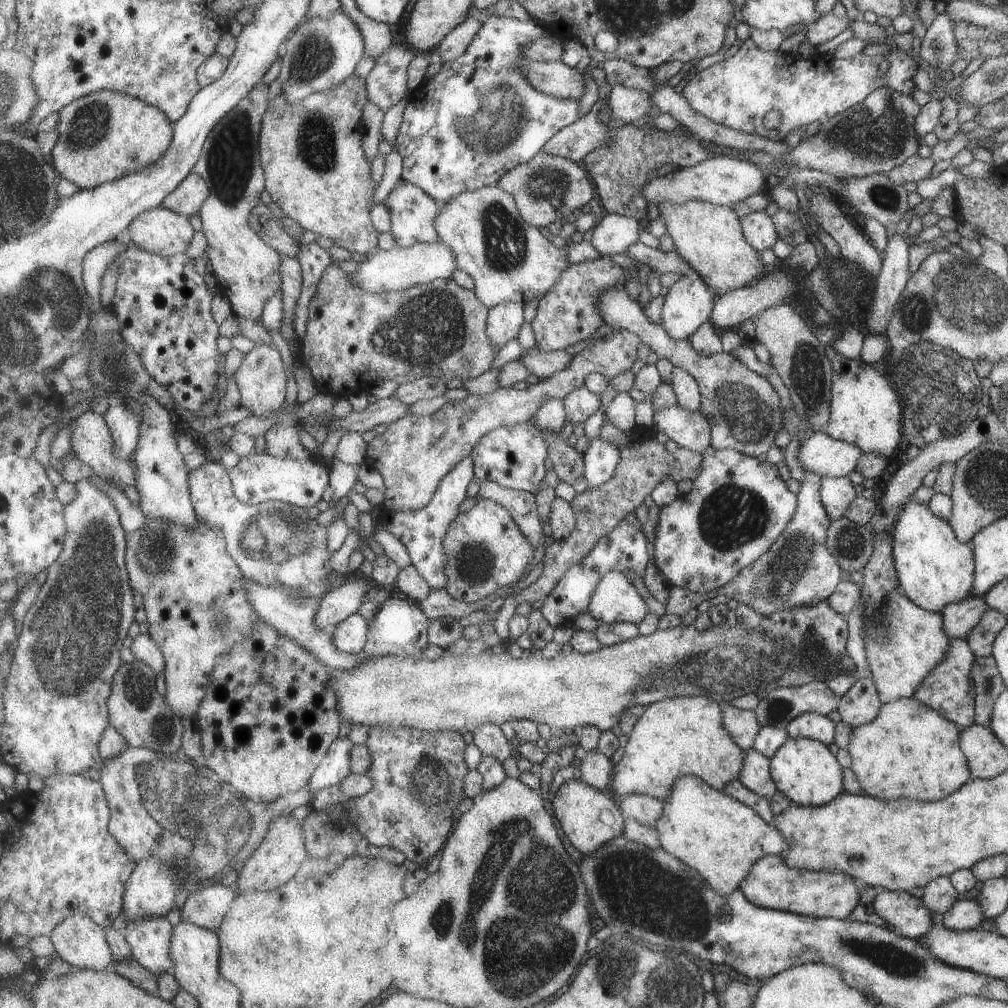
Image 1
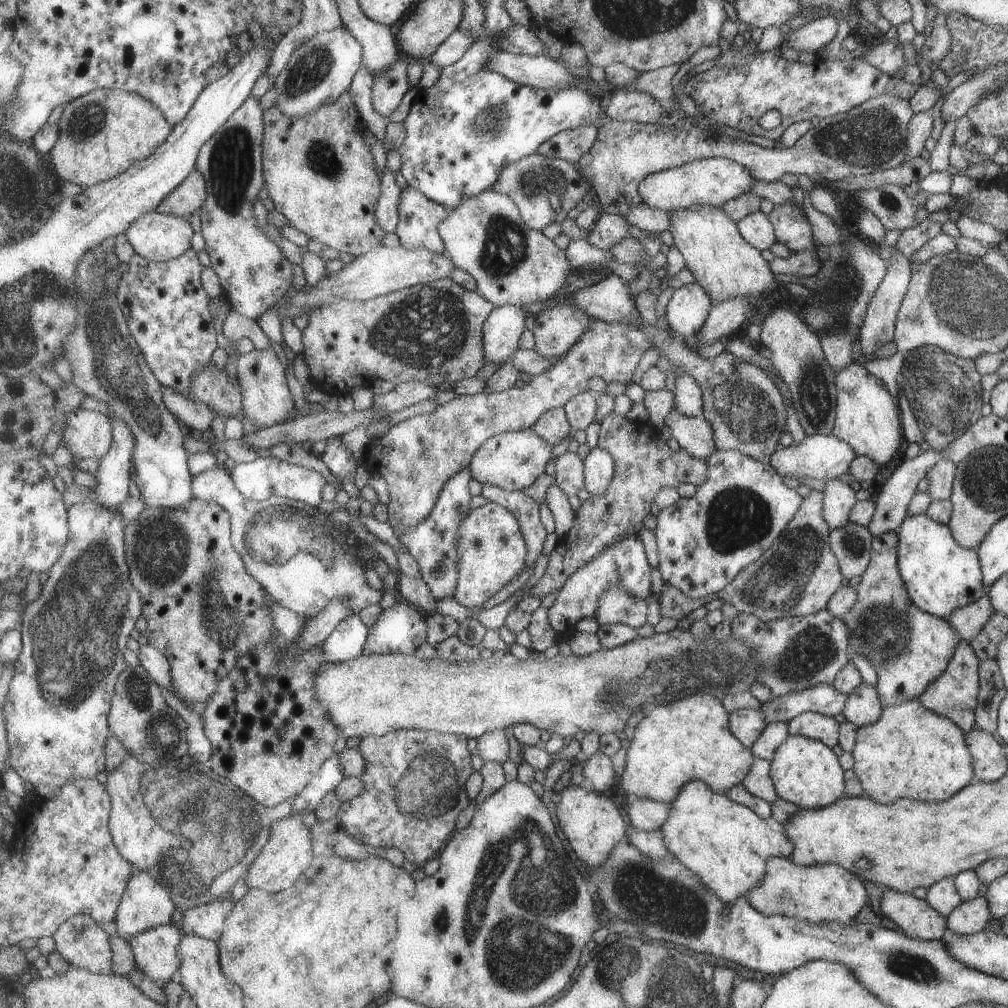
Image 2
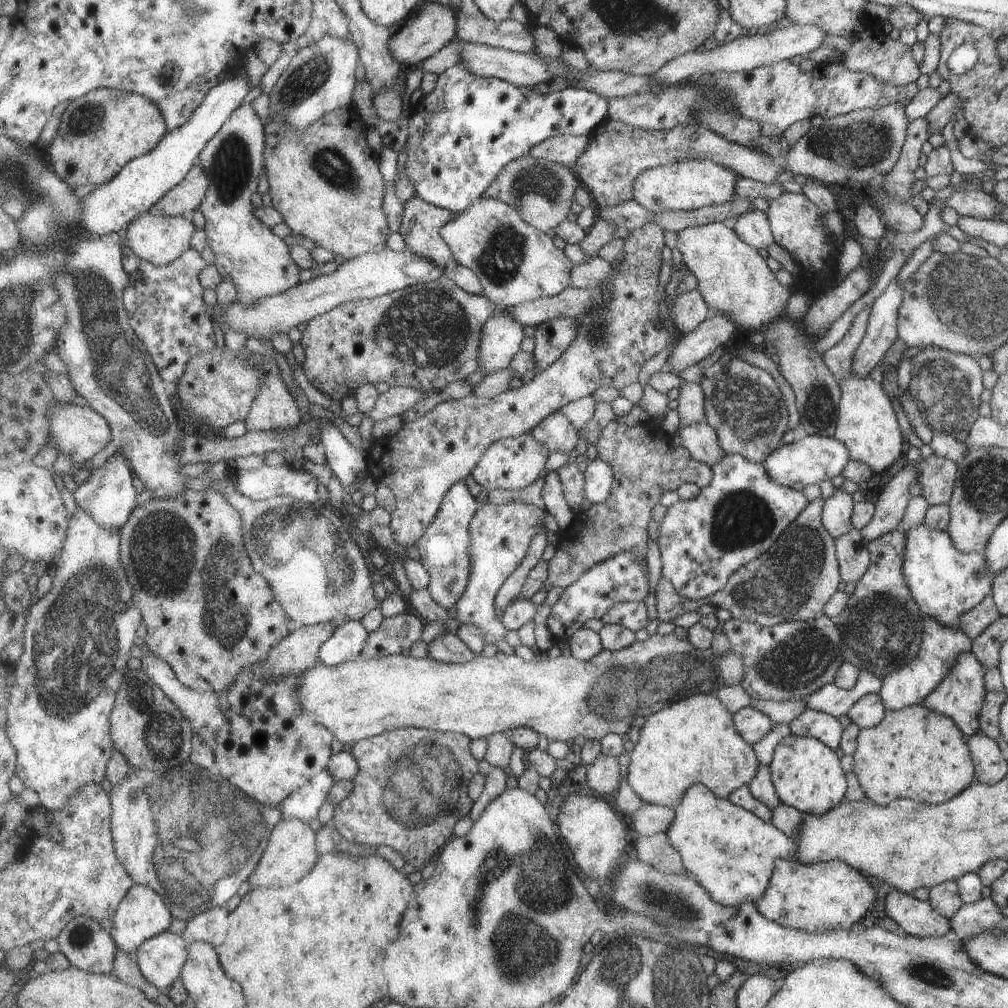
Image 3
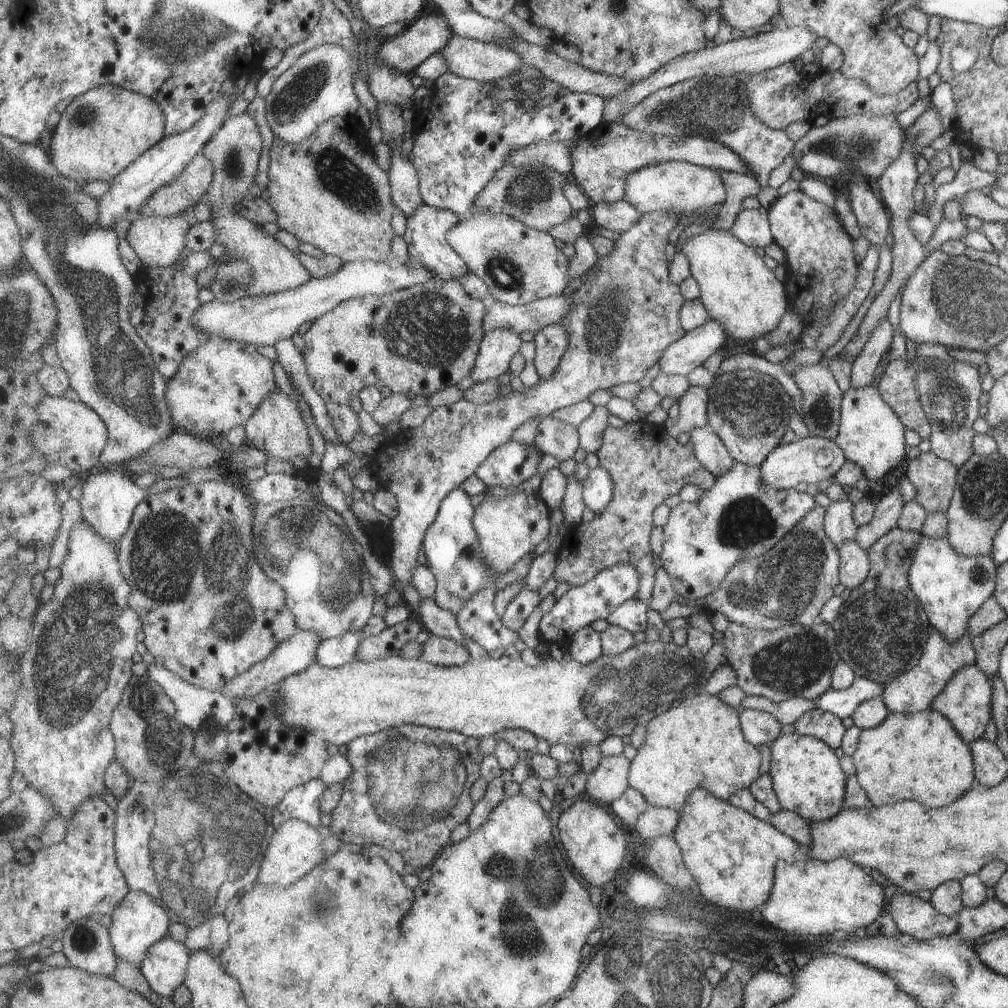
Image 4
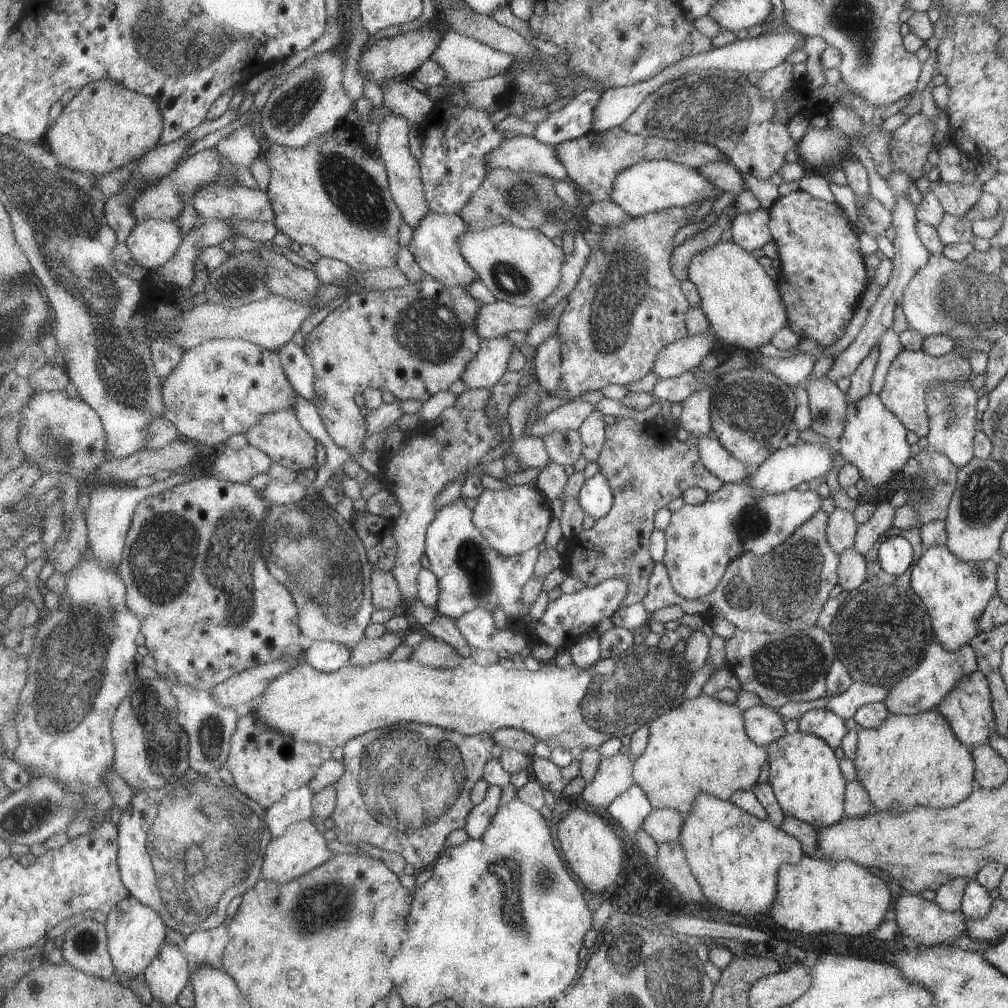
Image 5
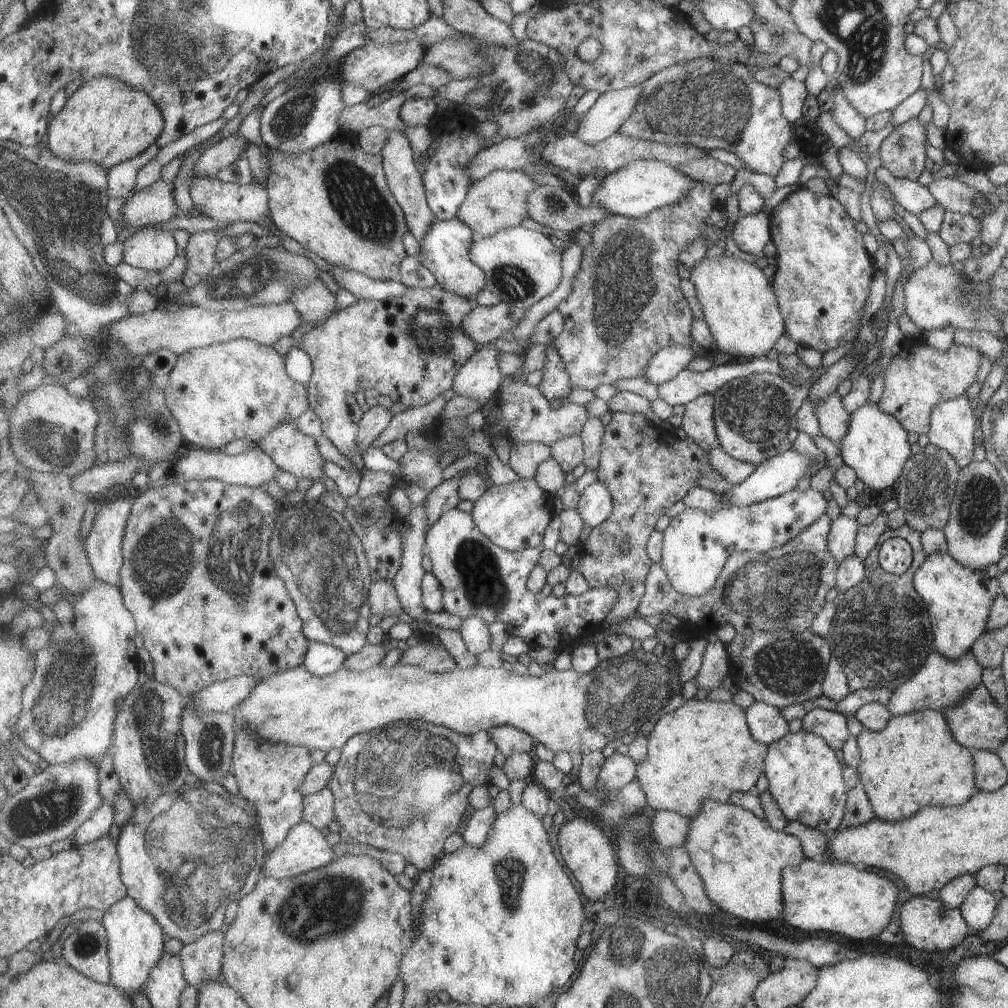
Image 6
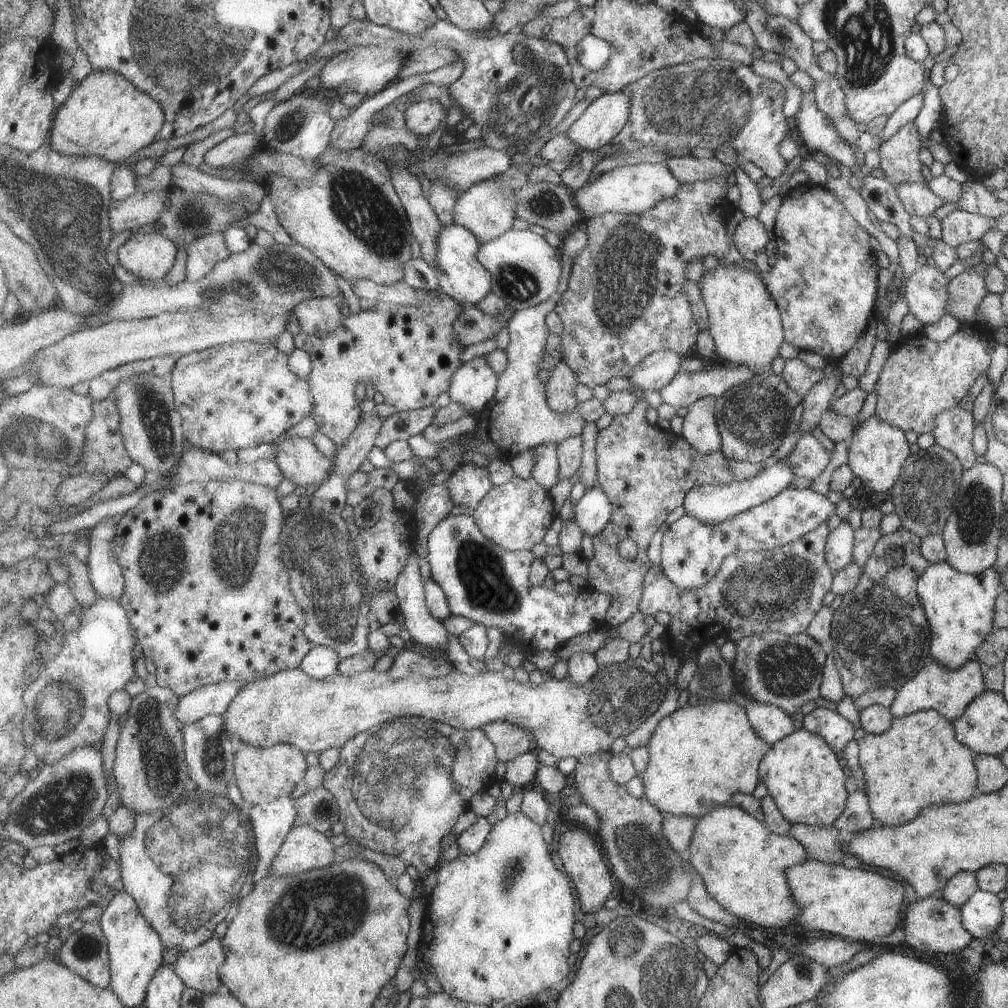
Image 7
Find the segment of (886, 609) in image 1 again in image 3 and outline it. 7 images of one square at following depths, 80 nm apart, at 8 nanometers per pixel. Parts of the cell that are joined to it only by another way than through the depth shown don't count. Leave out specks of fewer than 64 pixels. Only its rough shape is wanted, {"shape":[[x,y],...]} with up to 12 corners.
{"shape":[[922,616],[911,662],[884,676],[885,711],[921,705],[972,641]]}

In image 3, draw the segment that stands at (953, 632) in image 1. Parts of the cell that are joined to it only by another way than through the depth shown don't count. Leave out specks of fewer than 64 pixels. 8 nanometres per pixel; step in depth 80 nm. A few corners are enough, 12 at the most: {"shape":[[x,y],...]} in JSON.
{"shape":[[992,595],[960,616],[972,641],[1000,616]]}

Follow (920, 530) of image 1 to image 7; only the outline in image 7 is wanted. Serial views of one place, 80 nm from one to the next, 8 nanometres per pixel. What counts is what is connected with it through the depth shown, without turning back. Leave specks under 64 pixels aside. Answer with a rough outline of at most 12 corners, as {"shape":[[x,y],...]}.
{"shape":[[930,564],[916,591],[933,661],[956,669],[993,629],[992,566]]}

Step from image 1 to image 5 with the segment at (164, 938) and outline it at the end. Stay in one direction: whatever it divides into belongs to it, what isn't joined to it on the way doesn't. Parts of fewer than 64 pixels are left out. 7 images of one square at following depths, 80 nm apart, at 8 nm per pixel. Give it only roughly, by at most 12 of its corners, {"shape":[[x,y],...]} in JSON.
{"shape":[[165,942],[144,977],[154,998],[172,1007],[189,986],[182,947]]}

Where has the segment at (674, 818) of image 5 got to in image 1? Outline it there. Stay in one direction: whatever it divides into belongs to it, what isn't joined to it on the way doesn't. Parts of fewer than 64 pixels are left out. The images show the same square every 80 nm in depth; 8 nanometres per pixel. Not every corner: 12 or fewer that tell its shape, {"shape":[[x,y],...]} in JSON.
{"shape":[[628,795],[621,802],[627,819],[655,827],[665,801],[651,795]]}

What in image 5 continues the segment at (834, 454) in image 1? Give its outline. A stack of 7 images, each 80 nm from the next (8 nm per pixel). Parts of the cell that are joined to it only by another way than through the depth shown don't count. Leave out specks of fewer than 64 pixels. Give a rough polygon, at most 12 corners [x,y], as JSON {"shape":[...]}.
{"shape":[[834,442],[796,443],[753,469],[760,495],[793,489],[830,469]]}

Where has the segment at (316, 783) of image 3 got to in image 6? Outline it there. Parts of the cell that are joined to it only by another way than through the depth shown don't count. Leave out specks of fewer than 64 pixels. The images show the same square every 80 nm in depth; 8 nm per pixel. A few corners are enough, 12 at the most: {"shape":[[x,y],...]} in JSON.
{"shape":[[297,790],[258,807],[266,860],[303,820]]}

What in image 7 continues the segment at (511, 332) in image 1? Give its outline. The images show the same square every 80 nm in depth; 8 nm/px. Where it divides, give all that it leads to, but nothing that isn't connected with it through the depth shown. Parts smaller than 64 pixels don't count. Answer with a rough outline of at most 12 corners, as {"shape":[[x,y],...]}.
{"shape":[[487,356],[467,361],[448,394],[469,414],[496,395],[500,375]]}

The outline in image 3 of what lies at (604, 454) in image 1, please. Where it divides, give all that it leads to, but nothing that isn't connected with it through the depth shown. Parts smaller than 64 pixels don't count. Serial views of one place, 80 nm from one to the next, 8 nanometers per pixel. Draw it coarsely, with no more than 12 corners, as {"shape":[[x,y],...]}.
{"shape":[[597,457],[584,475],[586,498],[593,505],[611,496],[611,466]]}

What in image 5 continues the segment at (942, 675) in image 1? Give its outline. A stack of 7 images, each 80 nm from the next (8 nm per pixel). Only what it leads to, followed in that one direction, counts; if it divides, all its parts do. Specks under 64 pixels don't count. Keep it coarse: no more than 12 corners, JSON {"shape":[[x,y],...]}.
{"shape":[[985,674],[963,675],[935,708],[965,748],[998,733]]}

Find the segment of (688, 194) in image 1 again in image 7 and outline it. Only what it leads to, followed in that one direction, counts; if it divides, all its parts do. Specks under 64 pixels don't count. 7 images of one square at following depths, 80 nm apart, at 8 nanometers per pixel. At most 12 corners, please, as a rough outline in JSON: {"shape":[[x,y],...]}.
{"shape":[[665,163],[623,165],[575,192],[587,219],[643,214],[683,183]]}

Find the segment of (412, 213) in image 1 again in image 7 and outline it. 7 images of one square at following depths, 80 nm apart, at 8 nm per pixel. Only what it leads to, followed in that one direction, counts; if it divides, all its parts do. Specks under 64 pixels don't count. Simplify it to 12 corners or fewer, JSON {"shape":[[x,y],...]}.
{"shape":[[444,225],[438,238],[440,289],[464,307],[493,290],[469,229]]}

